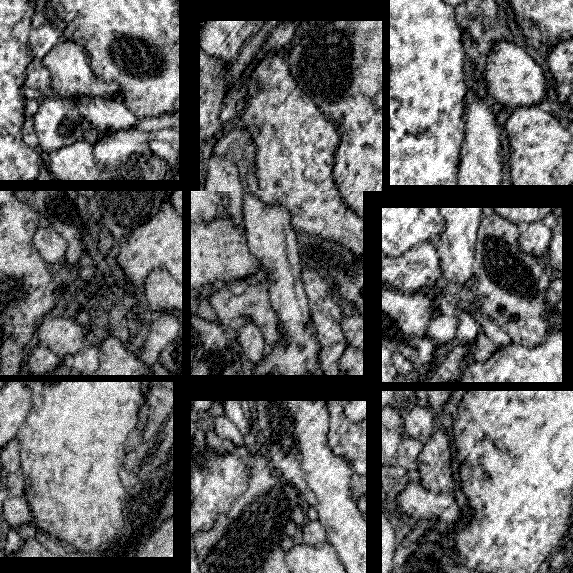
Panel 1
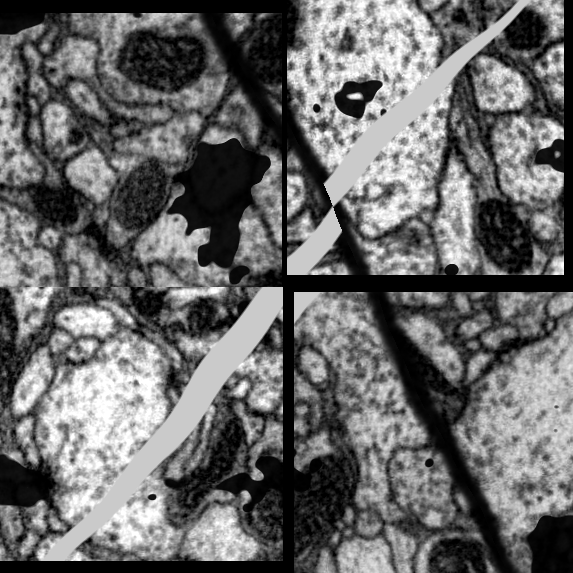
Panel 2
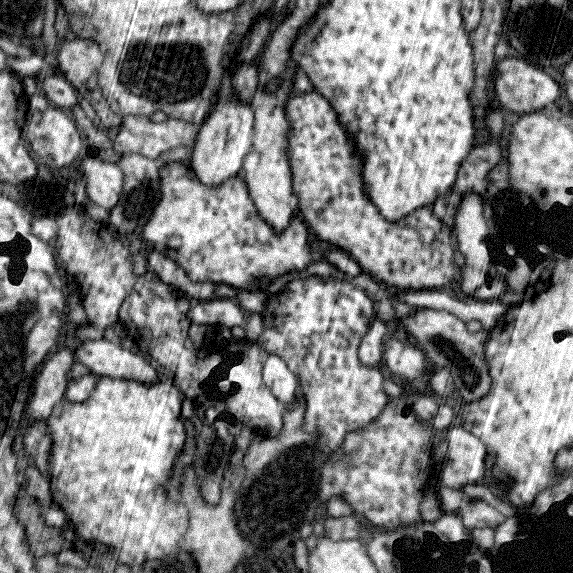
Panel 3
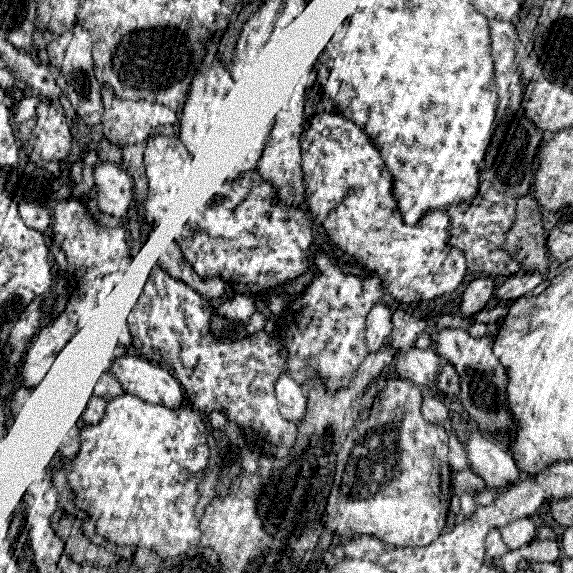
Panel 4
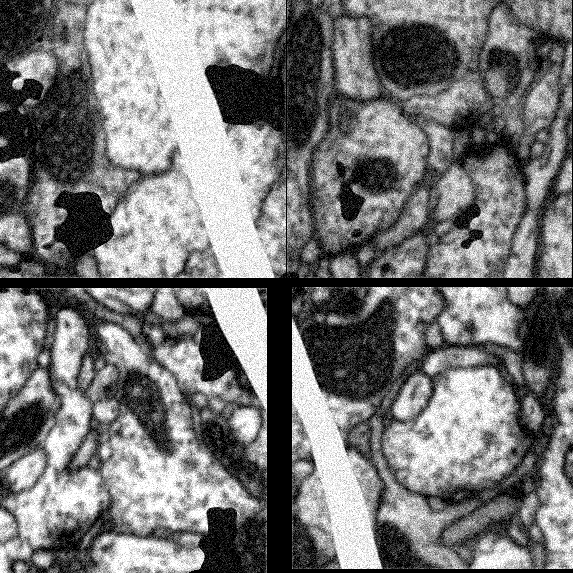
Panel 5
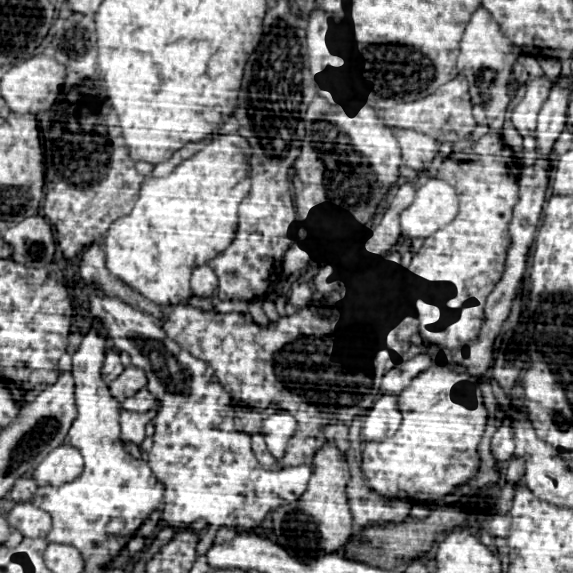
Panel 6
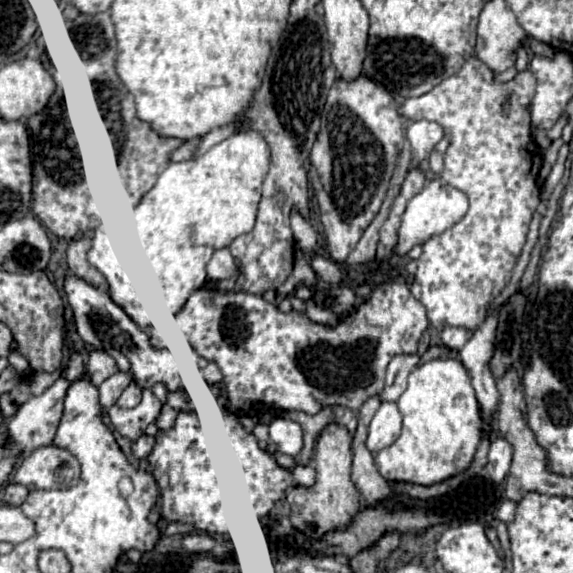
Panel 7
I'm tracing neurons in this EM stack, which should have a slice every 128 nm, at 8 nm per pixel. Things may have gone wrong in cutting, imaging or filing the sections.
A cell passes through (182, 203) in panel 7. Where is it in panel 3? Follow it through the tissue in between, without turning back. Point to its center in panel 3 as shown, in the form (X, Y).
(327, 171)

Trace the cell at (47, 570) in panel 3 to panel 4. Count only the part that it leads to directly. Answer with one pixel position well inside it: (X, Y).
(73, 571)

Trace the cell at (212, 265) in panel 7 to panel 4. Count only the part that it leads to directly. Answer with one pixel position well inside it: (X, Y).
(378, 322)

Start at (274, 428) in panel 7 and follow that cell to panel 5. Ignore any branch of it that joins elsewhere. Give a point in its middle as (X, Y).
(244, 422)

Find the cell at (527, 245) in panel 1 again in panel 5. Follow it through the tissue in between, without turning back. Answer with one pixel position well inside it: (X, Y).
(12, 233)

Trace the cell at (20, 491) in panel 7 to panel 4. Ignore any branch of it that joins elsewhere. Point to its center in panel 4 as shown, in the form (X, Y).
(565, 513)

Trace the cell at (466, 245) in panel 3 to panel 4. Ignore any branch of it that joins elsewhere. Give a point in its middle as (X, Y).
(477, 296)

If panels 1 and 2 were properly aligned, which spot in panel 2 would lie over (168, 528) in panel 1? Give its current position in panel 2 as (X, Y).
(205, 529)

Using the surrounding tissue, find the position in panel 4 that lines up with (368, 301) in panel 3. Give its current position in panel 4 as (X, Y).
(372, 305)

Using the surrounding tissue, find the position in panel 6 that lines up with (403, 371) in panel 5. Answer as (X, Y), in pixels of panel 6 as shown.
(387, 379)

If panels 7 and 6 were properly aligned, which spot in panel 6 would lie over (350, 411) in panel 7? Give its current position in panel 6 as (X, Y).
(335, 417)

